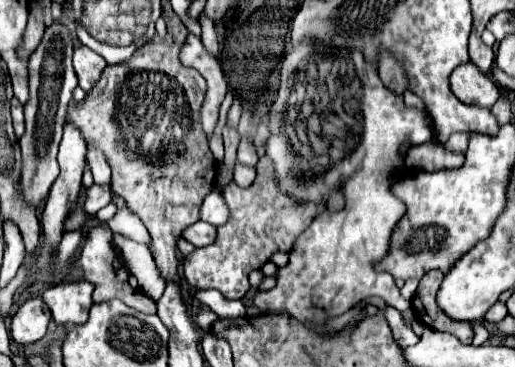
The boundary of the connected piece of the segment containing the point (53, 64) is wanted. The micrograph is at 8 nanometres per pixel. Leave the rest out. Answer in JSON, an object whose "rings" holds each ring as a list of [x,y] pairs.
{"rings":[[[52,23],[50,27],[46,27],[42,43],[30,55],[28,71],[30,71],[30,101],[24,105],[26,133],[20,139],[22,147],[20,189],[24,201],[32,209],[36,209],[40,201],[48,197],[50,185],[58,177],[56,153],[62,139],[62,125],[66,121],[66,109],[68,103],[72,101],[72,93],[78,87],[78,77],[72,69],[72,39],[70,31],[64,25]]]}

